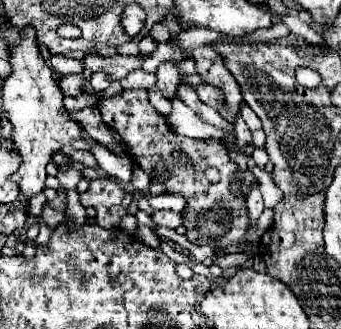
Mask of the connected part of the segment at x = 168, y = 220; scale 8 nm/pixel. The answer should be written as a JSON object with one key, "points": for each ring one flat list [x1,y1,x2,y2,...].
{"points":[[155,211,155,215,151,219,153,219,153,223,169,227,169,229,177,229,183,223,183,215,173,213,173,211]]}

